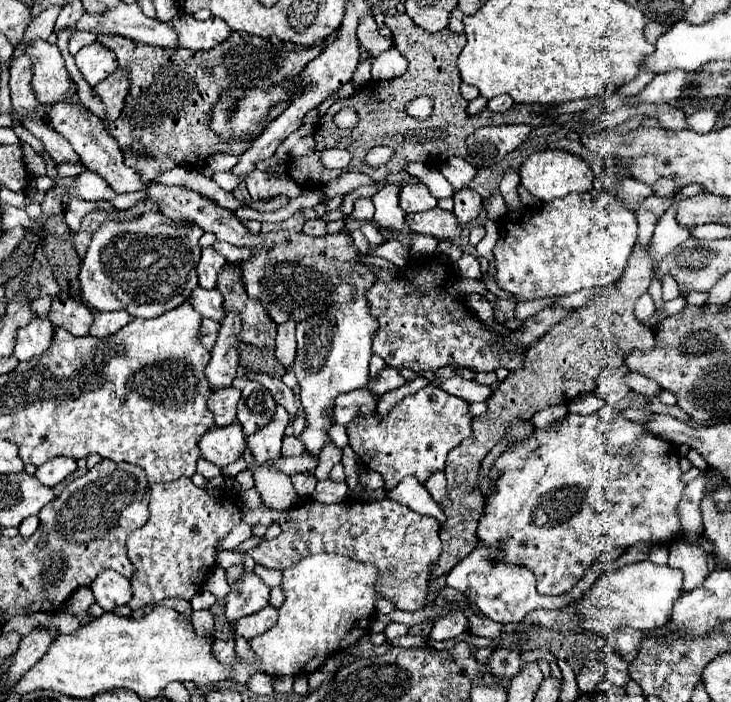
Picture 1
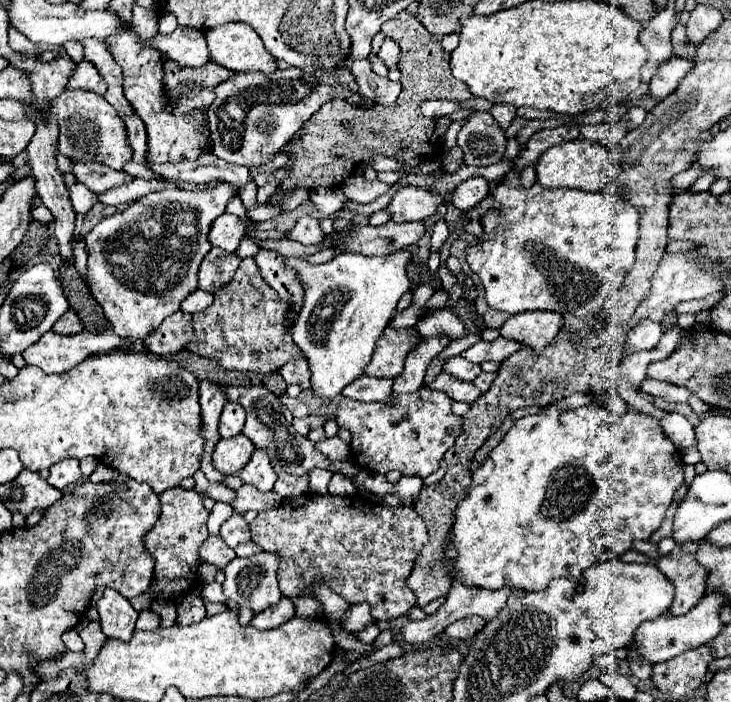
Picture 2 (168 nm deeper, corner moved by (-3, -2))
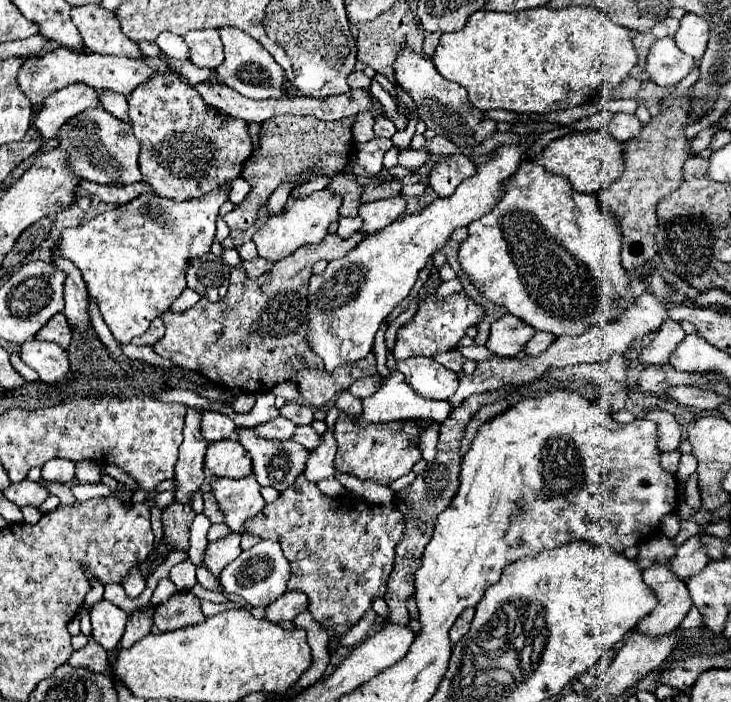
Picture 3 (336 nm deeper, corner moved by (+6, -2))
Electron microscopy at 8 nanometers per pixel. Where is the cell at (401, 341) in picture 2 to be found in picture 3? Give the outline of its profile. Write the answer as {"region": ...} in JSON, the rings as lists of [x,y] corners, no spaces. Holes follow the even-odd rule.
{"region":[[[361,377],[353,385],[349,385],[349,393],[359,399],[365,399],[373,395],[375,389],[379,389],[379,385],[381,385],[381,377]]]}

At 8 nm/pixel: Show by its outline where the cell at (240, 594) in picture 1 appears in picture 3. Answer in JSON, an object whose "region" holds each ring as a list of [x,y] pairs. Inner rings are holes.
{"region":[[[263,539],[261,543],[257,543],[249,551],[243,551],[231,565],[227,565],[223,569],[221,585],[223,585],[225,593],[239,595],[251,607],[267,607],[287,591],[289,577],[291,577],[291,565],[285,559],[277,541],[265,541]]]}

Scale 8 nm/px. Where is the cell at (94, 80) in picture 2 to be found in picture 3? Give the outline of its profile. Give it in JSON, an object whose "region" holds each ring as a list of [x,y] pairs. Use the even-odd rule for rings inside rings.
{"region":[[[85,83],[67,85],[43,99],[41,109],[33,113],[31,127],[39,131],[43,139],[51,139],[71,117],[97,105],[99,99],[95,97],[95,89]]]}

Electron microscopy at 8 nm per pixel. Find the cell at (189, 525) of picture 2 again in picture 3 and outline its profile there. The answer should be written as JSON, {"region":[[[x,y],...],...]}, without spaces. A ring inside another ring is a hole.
{"region":[[[169,505],[163,511],[161,523],[163,523],[163,531],[167,533],[167,537],[171,537],[171,541],[175,541],[179,551],[187,551],[189,547],[189,525],[195,519],[195,513],[189,505]]]}

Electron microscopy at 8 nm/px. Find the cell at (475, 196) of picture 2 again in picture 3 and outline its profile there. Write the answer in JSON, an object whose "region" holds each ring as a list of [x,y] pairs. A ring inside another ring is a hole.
{"region":[[[457,153],[443,157],[433,165],[429,173],[429,185],[439,197],[449,197],[463,179],[475,175],[475,169],[477,165],[467,155]]]}

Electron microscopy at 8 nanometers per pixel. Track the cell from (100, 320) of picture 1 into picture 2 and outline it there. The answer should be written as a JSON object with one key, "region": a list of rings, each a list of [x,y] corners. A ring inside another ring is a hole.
{"region":[[[106,325],[104,329],[96,331],[96,333],[88,333],[88,331],[82,331],[78,335],[58,335],[58,333],[44,333],[36,343],[32,343],[24,353],[24,361],[28,365],[36,365],[40,367],[42,371],[46,373],[64,373],[68,369],[72,369],[74,365],[78,365],[84,357],[88,355],[94,355],[94,353],[108,353],[114,349],[114,345],[120,345],[120,337],[112,331],[110,325]]]}

